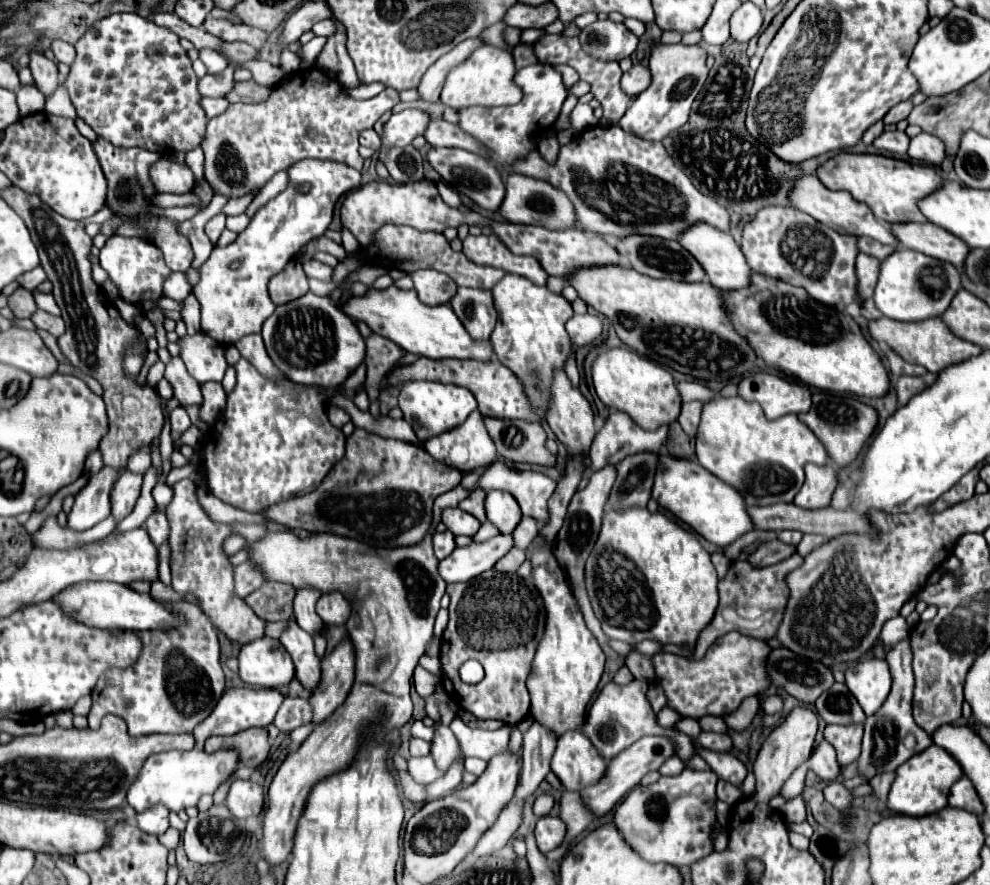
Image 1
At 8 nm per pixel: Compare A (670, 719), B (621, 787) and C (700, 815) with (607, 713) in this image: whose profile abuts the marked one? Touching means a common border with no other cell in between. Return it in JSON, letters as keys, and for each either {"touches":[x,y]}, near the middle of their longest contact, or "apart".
{"A":{"touches":[657,721]},"B":{"touches":[628,746]},"C":"apart"}

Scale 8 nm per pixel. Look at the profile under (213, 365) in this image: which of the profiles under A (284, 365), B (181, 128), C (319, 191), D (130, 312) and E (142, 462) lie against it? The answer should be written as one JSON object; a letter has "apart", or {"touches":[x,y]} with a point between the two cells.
{"A":"apart","B":"apart","C":{"touches":[213,337]},"D":"apart","E":"apart"}

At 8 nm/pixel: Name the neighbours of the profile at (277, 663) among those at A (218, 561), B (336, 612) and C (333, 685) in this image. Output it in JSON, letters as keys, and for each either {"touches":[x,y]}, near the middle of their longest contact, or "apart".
{"A":{"touches":[254,639]},"B":"apart","C":"apart"}

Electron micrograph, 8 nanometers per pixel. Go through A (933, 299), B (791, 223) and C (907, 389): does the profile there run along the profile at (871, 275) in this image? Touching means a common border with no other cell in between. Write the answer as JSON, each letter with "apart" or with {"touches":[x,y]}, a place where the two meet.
{"A":{"touches":[877,279]},"B":{"touches":[856,277]},"C":"apart"}

